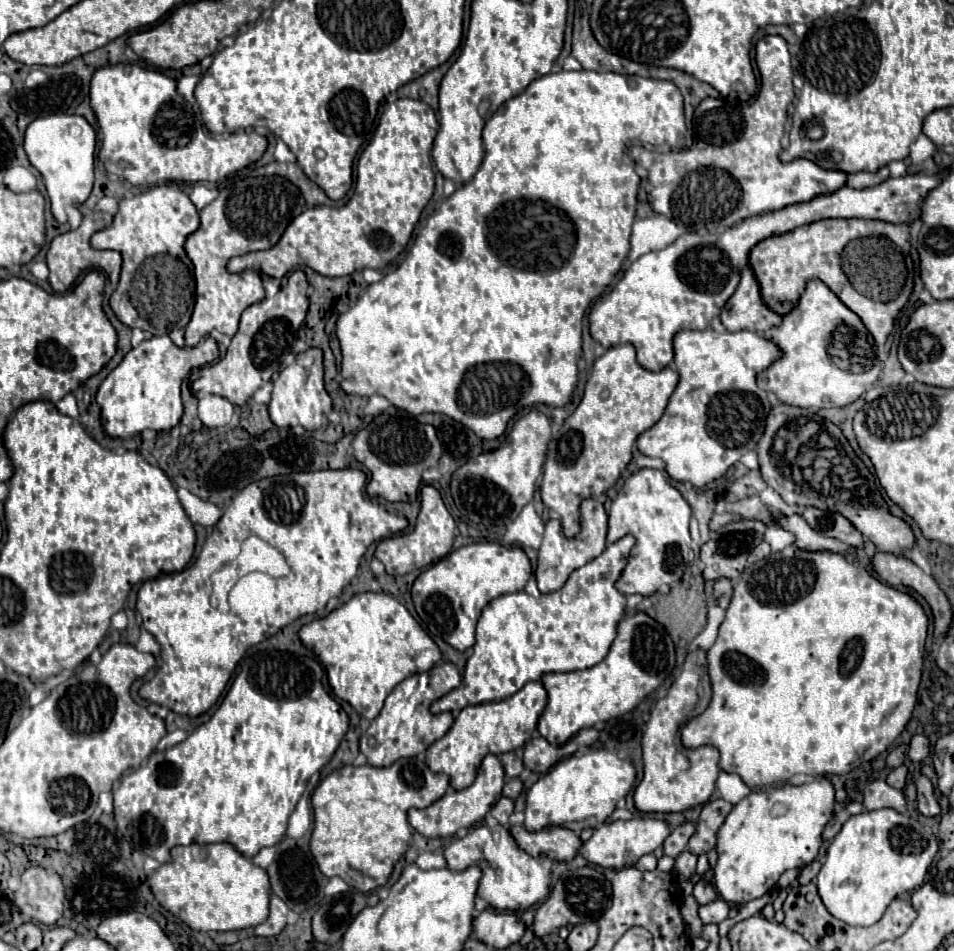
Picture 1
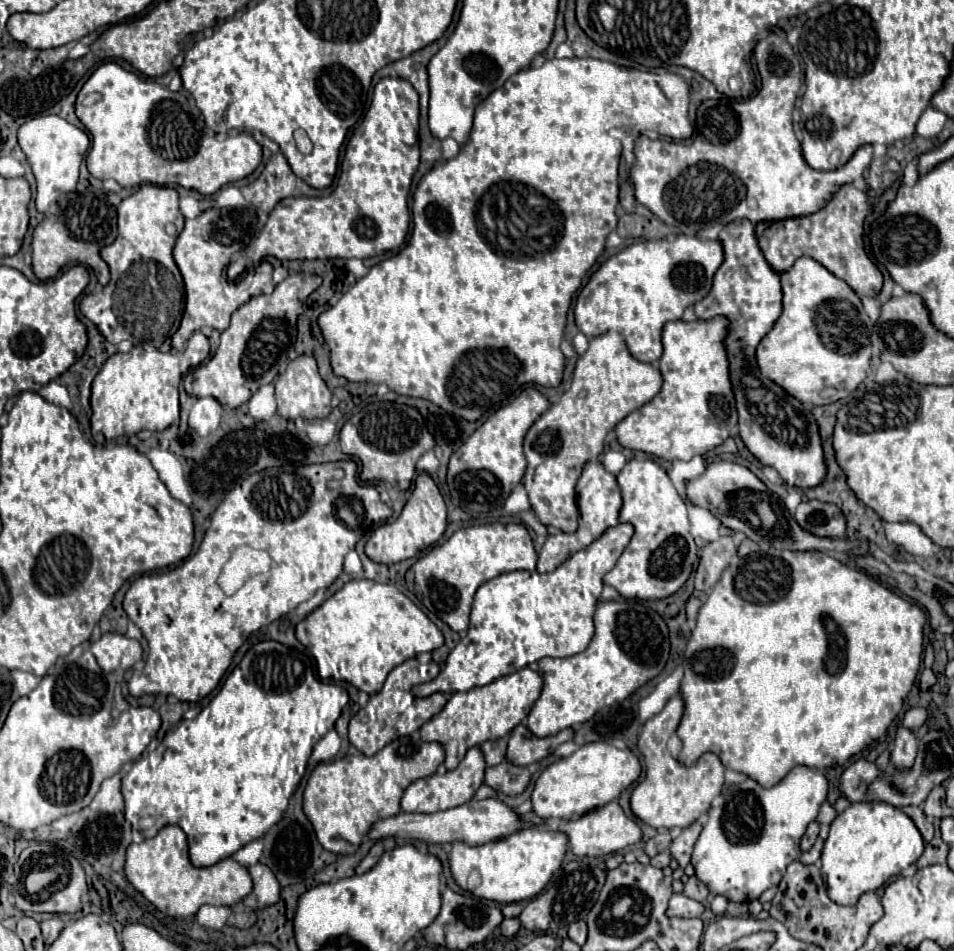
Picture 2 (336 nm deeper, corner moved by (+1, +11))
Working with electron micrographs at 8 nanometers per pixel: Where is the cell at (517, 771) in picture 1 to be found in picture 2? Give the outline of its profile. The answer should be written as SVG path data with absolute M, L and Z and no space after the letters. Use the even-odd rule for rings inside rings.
M501 737L497 741L485 741L479 745L479 749L485 755L487 765L499 765L505 759L505 749L507 749L507 737Z

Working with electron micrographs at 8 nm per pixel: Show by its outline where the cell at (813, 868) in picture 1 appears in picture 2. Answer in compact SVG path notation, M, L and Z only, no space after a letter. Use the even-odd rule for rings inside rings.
M817 837L815 845L813 845L809 851L805 851L805 853L799 857L799 861L801 861L801 863L815 863L815 861L821 857L821 851L823 851L823 839Z

